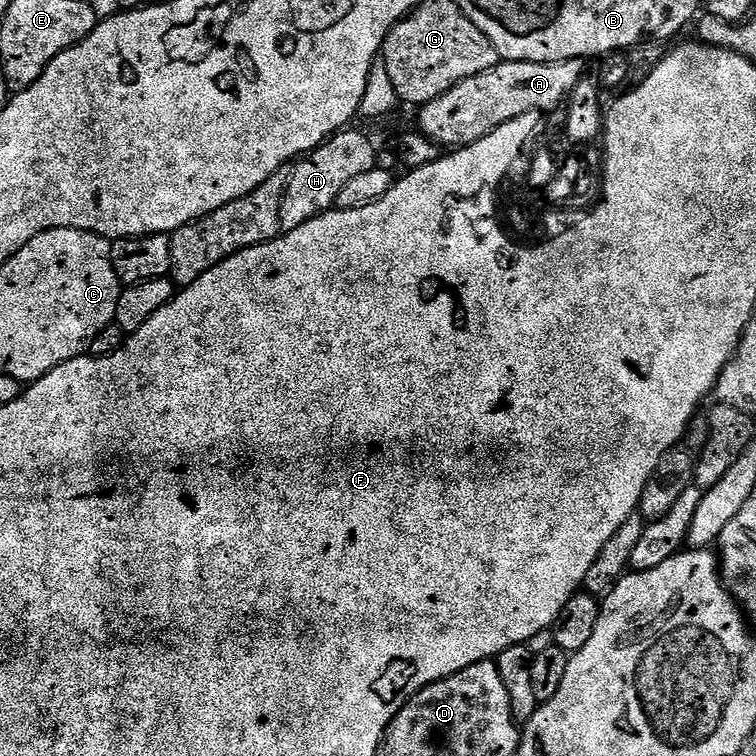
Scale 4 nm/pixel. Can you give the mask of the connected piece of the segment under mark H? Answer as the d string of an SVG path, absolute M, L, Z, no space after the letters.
M341 130L335 136L319 144L318 147L301 156L291 165L288 174L288 185L282 198L282 214L280 215L281 233L298 230L315 216L321 216L335 205L338 194L358 174L366 174L366 170L376 167L378 153L372 140L364 132Z

